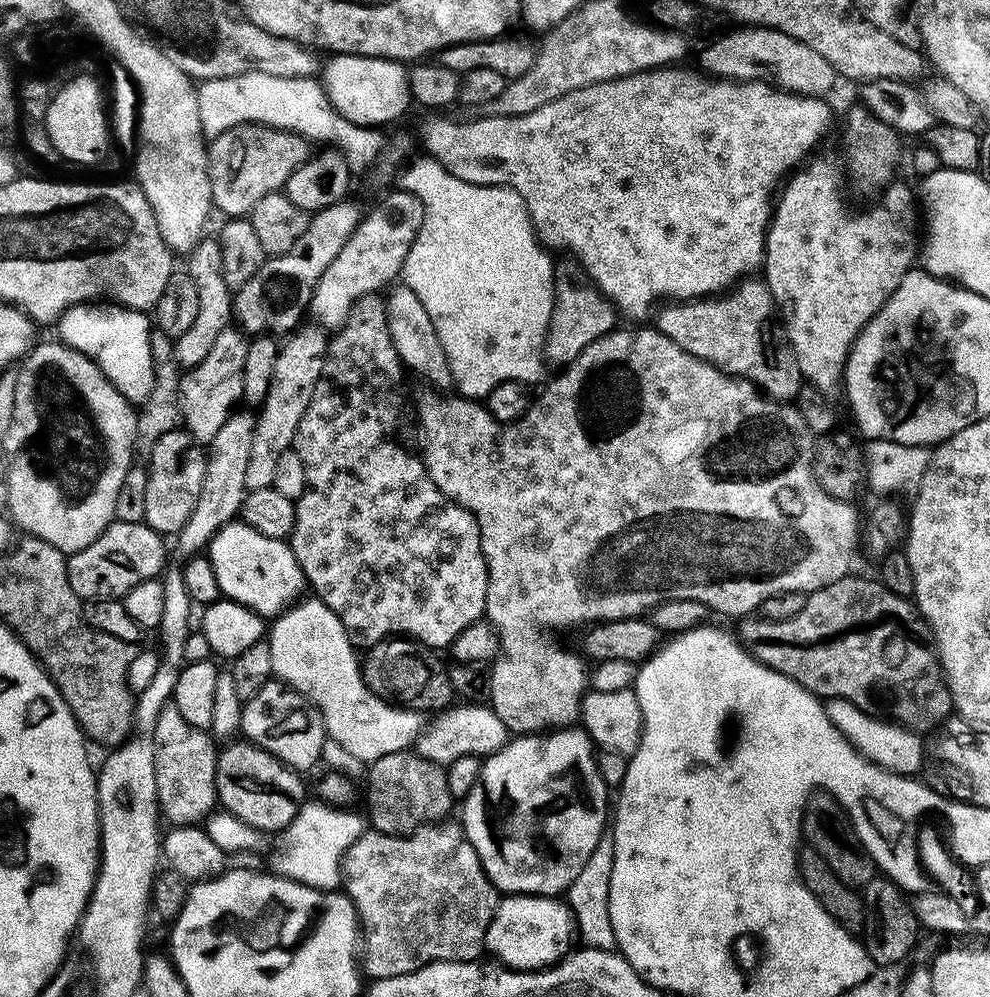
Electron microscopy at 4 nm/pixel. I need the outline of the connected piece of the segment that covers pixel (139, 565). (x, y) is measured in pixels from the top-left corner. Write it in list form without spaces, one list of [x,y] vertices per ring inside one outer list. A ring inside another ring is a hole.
[[[116,520],[86,550],[78,550],[67,557],[70,590],[80,601],[123,600],[124,595],[138,582],[155,580],[165,571],[164,544],[160,533],[147,524],[131,524]]]

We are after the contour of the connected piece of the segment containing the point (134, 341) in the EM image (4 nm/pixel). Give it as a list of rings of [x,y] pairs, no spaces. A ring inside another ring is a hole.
[[[89,302],[64,311],[58,321],[59,339],[93,360],[104,372],[105,378],[127,398],[129,404],[143,405],[152,395],[154,386],[149,317],[135,308],[123,306],[99,308],[100,306],[99,303]]]

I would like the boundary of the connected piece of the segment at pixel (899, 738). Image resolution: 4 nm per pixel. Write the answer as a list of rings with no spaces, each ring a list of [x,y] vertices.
[[[845,700],[827,701],[826,711],[830,722],[844,736],[844,739],[871,764],[882,766],[888,772],[896,772],[899,776],[912,776],[919,770],[920,763],[926,760],[925,745],[923,743],[920,745],[921,737],[912,729],[905,728],[903,724],[866,714],[858,710],[858,706]]]

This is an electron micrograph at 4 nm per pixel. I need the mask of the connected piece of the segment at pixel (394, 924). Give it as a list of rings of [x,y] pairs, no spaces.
[[[448,823],[425,824],[424,827],[416,829],[416,833],[420,835],[420,842],[416,840],[416,842],[406,844],[406,854],[364,854],[364,858],[370,860],[370,866],[364,868],[364,880],[360,880],[360,886],[354,890],[354,896],[348,896],[348,898],[354,906],[358,928],[362,933],[362,972],[365,977],[372,980],[385,980],[386,978],[401,976],[402,974],[410,974],[414,970],[434,962],[479,961],[483,957],[480,955],[485,955],[484,939],[486,938],[486,930],[494,918],[496,907],[500,905],[502,896],[498,889],[492,885],[490,878],[484,873],[482,862],[474,850],[474,846],[470,846],[463,827],[459,823]]]

